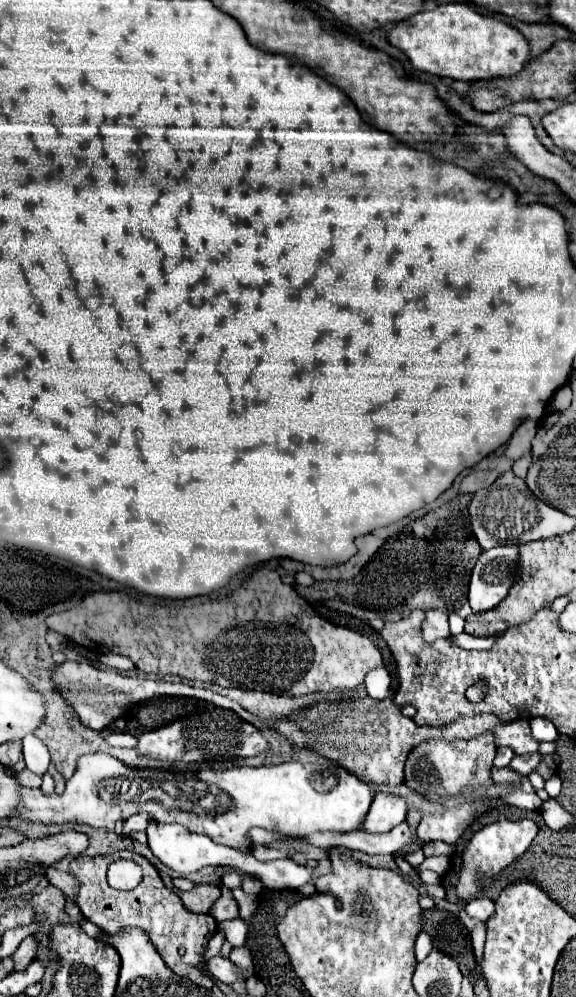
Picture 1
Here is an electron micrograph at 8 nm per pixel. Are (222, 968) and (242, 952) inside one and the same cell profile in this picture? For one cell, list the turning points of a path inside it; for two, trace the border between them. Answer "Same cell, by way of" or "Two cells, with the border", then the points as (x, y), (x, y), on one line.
Two cells, with the border (229, 958), (237, 966), (239, 970), (243, 972), (253, 970)

